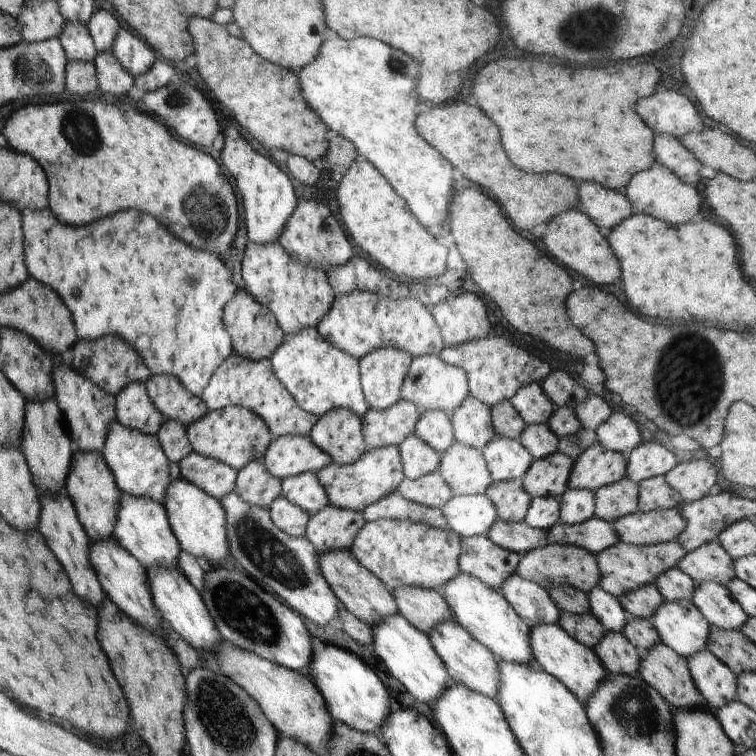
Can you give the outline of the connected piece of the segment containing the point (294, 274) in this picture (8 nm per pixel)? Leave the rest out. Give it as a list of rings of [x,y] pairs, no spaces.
[[[248,241],[244,248],[241,267],[246,288],[277,318],[284,334],[290,336],[306,327],[315,328],[337,297],[326,272],[316,265],[310,265],[310,262],[307,265],[291,257],[278,241],[265,245]]]

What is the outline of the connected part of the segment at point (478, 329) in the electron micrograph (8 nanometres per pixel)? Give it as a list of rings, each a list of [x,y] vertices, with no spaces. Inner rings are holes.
[[[462,292],[460,296],[450,295],[444,302],[435,304],[430,311],[445,346],[484,338],[492,333],[484,302],[472,292]]]

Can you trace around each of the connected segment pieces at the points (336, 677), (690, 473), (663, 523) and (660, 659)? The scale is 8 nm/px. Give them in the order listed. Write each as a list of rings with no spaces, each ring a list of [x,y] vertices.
[[[311,637],[313,656],[307,676],[318,687],[334,721],[346,723],[351,729],[374,733],[380,737],[381,728],[392,712],[388,689],[375,671],[354,653]]]
[[[698,455],[686,462],[679,462],[665,474],[667,483],[677,490],[684,502],[700,500],[715,484],[718,467],[709,457]]]
[[[656,509],[627,514],[614,521],[619,540],[629,545],[655,545],[676,541],[687,524],[680,509]]]
[[[661,641],[648,648],[646,656],[641,659],[638,676],[650,683],[650,686],[653,686],[674,710],[687,711],[696,707],[706,707],[703,696],[691,677],[687,660]]]

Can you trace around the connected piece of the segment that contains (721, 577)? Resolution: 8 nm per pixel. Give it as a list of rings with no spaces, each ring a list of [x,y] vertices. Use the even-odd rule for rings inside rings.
[[[708,541],[696,550],[687,552],[677,567],[695,582],[714,581],[724,585],[732,580],[734,561],[716,541]]]

